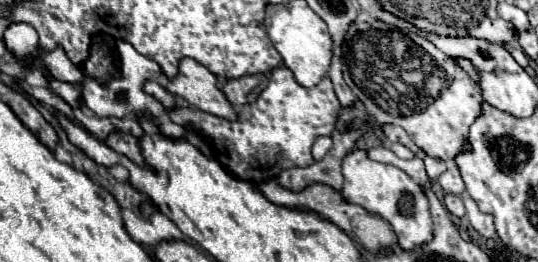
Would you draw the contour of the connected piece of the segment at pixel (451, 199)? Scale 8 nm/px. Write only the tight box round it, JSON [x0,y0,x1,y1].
[445,194,465,218]

